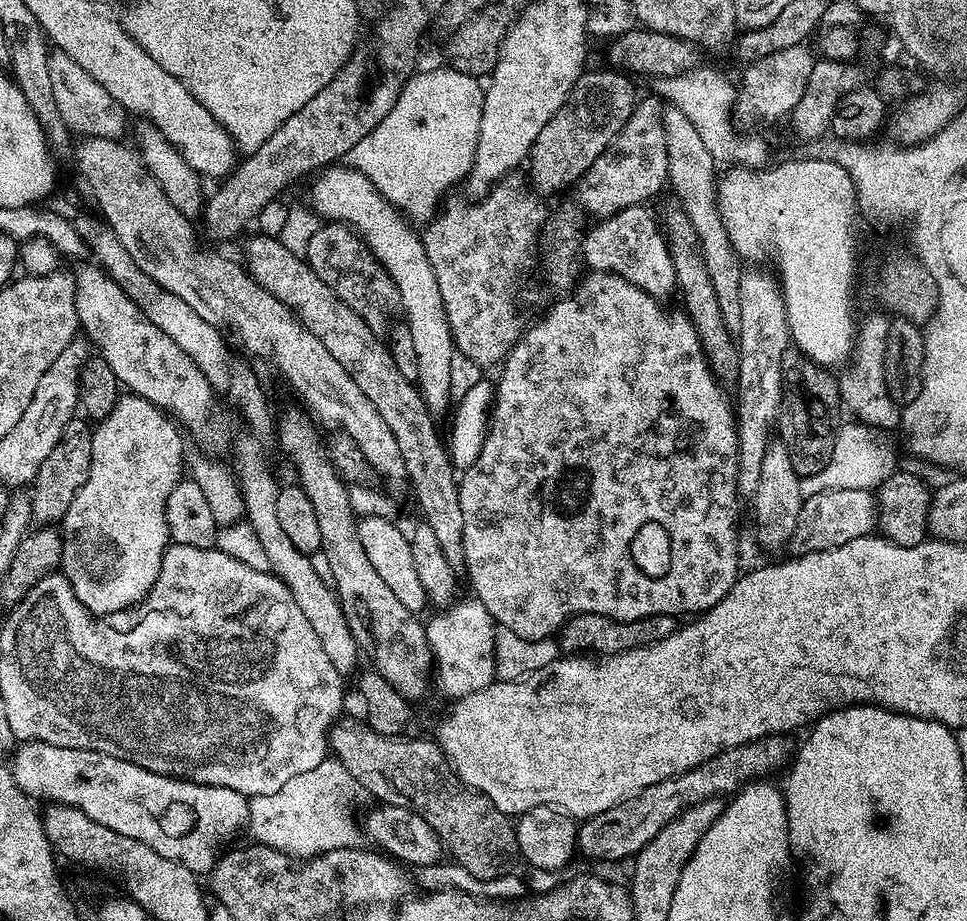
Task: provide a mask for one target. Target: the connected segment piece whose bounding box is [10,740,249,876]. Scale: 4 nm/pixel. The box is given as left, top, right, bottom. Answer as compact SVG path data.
M31 740L23 741L13 751L11 760L12 777L31 799L44 798L44 801L49 803L74 806L89 815L94 822L99 822L128 838L145 842L146 846L150 846L164 858L180 861L200 876L211 873L221 850L226 846L224 844L240 830L242 832L248 823L249 799L229 787L207 787L190 780L160 775L102 751L52 746L40 740Z

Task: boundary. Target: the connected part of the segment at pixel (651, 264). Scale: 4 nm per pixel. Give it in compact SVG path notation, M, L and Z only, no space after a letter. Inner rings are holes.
M644 206L627 208L605 216L582 236L582 260L593 272L609 272L626 278L638 290L657 298L665 298L677 291L674 262L670 258L668 242L661 225Z

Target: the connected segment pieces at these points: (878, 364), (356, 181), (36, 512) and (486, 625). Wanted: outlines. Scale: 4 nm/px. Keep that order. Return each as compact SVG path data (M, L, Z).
M882 310L872 312L861 319L849 366L839 375L841 403L856 416L859 423L886 431L897 429L902 420L902 408L888 389L885 370L886 342L889 341L891 317Z
M328 166L315 177L312 184L310 208L317 217L328 222L347 224L368 245L372 257L386 270L394 282L399 307L404 307L403 323L414 341L417 358L415 385L420 390L429 411L433 414L449 411L453 399L450 392L450 360L457 352L452 343L450 322L446 318L446 306L442 306L442 294L438 290L438 278L426 258L424 241L411 228L413 225L382 193L379 193L356 168Z
M82 418L73 419L65 428L56 446L40 464L31 488L32 522L40 526L50 526L63 519L65 511L73 500L74 492L89 477L90 462L93 456L91 425Z
M473 596L467 597L467 599L455 601L446 609L439 611L438 615L430 622L425 623L428 644L432 650L435 681L439 682L441 688L452 695L452 698L476 693L493 683L496 678L494 639L496 638L497 627L495 620L480 600Z

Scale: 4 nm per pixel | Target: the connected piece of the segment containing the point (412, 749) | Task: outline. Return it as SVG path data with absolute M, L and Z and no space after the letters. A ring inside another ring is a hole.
M341 718L328 731L328 746L331 755L340 760L342 766L346 766L353 781L359 787L361 784L370 795L377 796L377 801L399 802L420 814L433 827L447 855L452 855L474 879L496 880L511 866L512 859L517 859L516 829L513 821L482 793L461 784L435 739L415 740L412 734L387 737L386 734L378 734L378 730L374 730L363 719Z

